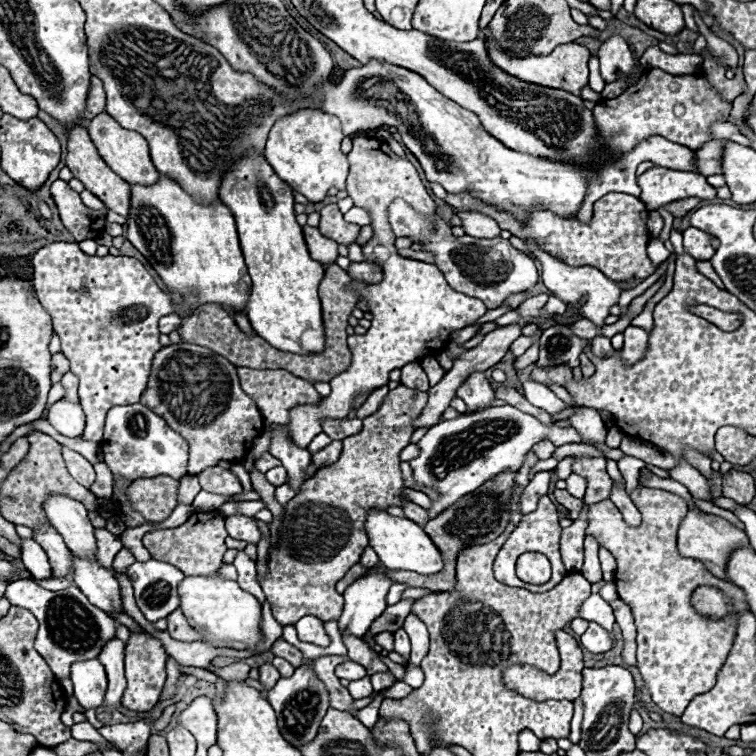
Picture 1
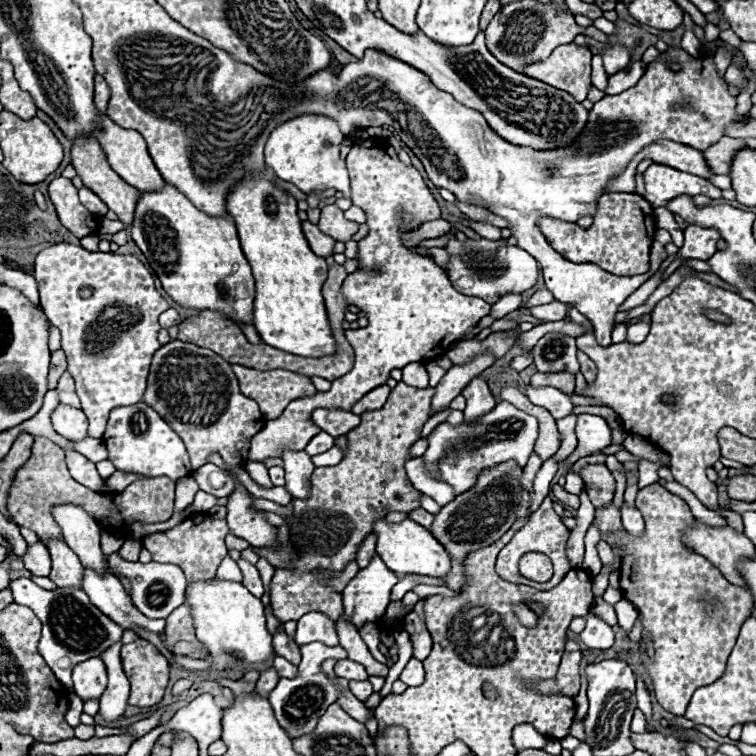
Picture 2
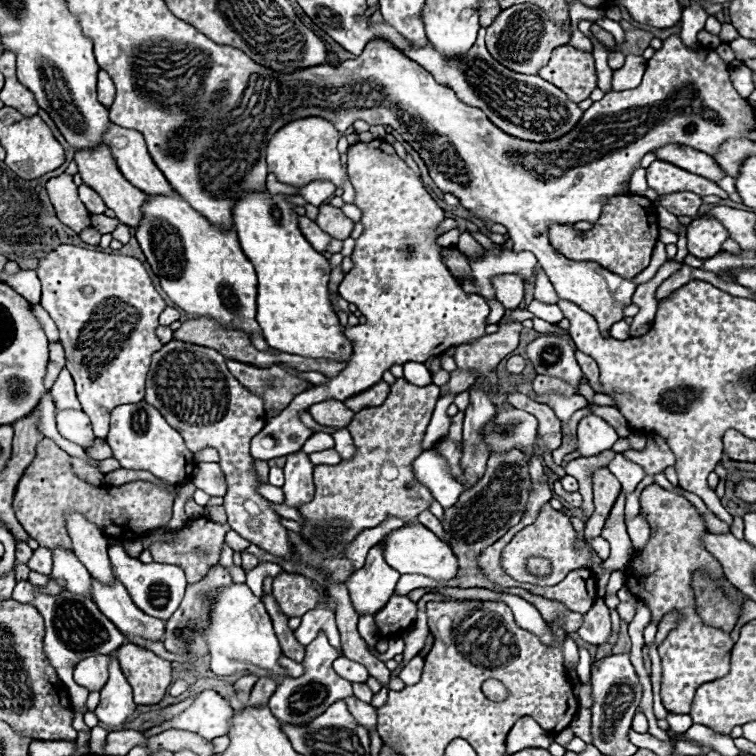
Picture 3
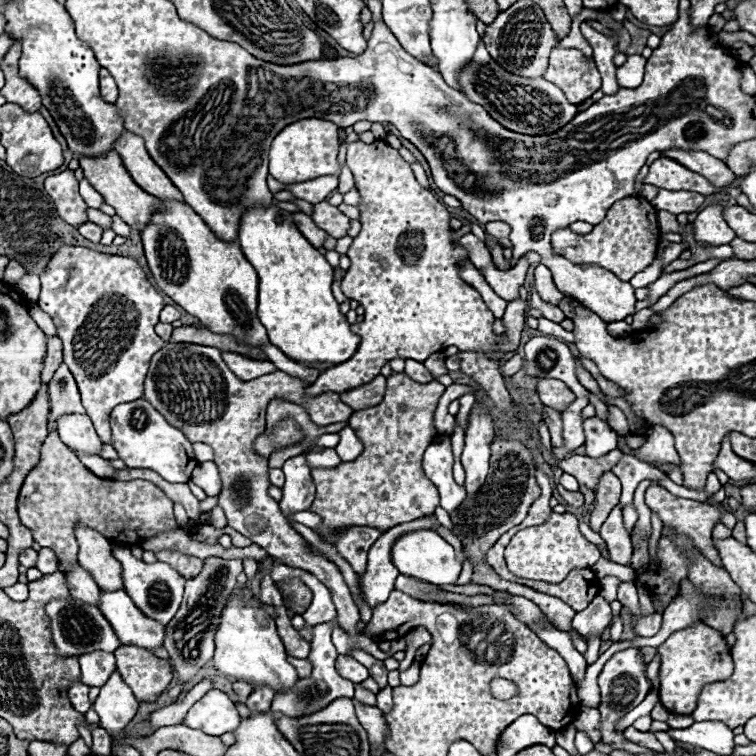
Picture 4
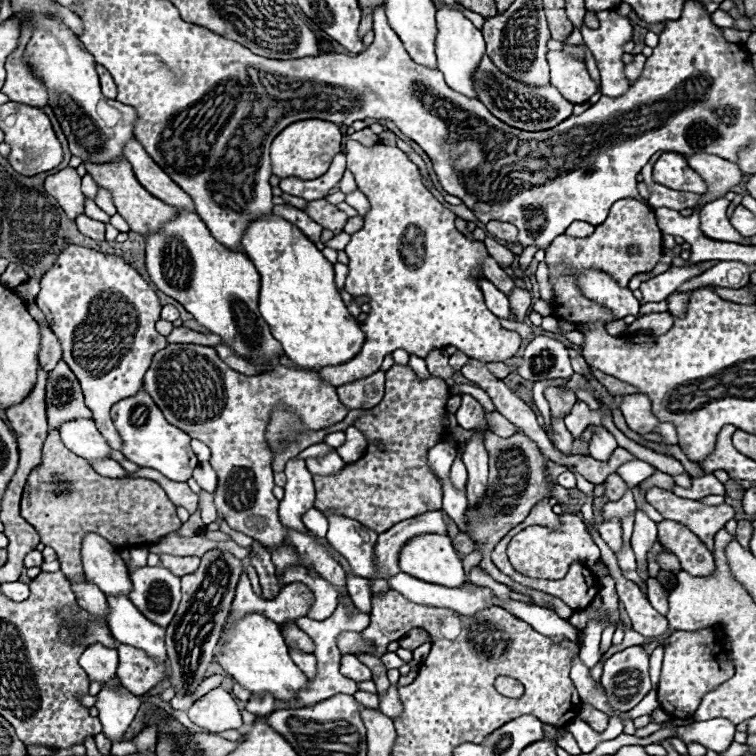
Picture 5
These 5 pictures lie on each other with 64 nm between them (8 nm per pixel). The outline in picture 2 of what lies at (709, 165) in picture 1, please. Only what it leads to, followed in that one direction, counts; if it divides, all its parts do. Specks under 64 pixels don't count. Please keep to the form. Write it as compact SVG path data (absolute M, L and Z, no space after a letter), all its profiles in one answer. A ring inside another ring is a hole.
M722 136L716 144L712 144L712 148L706 148L702 154L704 154L704 158L710 164L710 172L714 172L714 174L728 174L732 156L738 150L742 150L742 148L746 148L746 146L740 140Z

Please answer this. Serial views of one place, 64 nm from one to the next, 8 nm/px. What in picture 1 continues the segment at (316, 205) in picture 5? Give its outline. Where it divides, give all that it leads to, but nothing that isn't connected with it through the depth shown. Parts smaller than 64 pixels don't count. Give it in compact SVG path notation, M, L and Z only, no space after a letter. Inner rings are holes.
M328 204L320 210L320 232L324 236L328 236L330 240L336 240L338 244L350 246L352 242L356 242L361 227L356 224L348 224L342 218L342 212L338 210L336 204Z

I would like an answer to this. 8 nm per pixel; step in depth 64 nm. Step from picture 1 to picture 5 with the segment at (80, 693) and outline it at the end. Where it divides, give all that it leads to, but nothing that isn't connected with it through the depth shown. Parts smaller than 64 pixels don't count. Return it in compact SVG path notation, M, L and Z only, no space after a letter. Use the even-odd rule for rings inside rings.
M94 644L84 650L80 656L80 666L88 674L90 682L108 682L116 674L118 654L114 648L104 648L102 644Z

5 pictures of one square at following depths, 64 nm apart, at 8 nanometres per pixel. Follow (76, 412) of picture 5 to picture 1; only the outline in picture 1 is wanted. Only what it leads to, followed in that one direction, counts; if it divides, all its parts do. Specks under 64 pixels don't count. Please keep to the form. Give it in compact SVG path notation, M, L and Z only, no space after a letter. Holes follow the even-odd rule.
M66 372L64 378L62 378L62 386L66 388L66 400L70 402L78 402L78 396L76 396L76 390L78 390L78 378L72 374L72 372Z

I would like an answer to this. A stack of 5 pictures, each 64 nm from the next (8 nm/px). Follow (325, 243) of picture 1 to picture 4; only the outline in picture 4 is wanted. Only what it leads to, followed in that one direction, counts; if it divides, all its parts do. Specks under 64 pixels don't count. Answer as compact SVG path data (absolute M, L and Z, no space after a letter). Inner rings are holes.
M298 212L298 214L292 214L292 220L294 220L294 224L298 226L298 230L308 238L308 242L310 242L312 246L322 248L322 244L324 244L324 240L326 240L328 234L326 234L324 230L320 230L320 228L312 222L310 216Z

